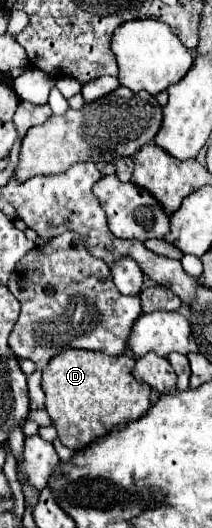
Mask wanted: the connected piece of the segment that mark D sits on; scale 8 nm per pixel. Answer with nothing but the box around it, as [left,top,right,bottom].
[42,349,150,451]

